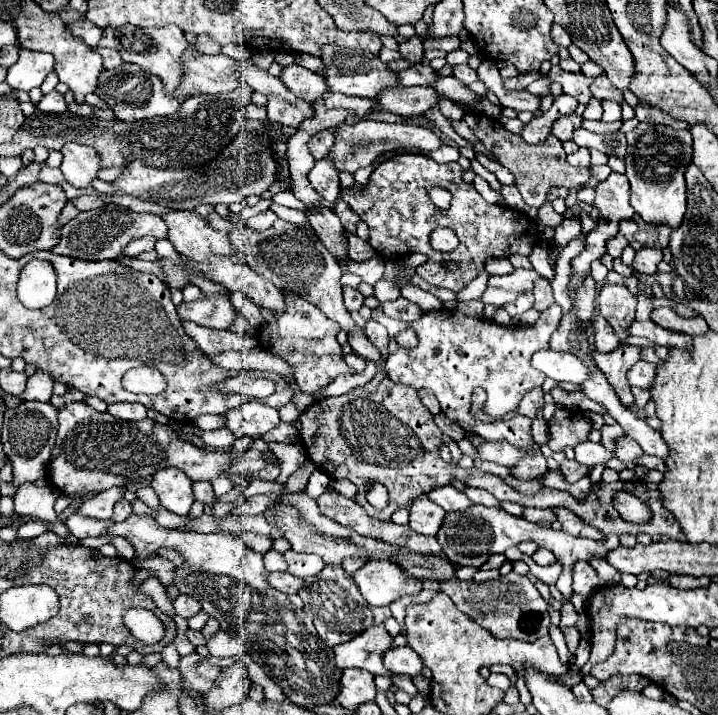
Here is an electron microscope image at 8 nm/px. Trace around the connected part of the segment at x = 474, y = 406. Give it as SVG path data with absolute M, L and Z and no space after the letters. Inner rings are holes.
M482 388L476 389L471 397L471 413L479 420L483 421L484 412L483 405L486 400L486 393L482 392Z

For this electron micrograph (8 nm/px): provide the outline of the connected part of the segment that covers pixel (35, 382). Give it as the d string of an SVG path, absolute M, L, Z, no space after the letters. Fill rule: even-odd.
M35 372L27 380L27 388L19 398L21 400L49 400L51 396L53 396L53 378L45 372Z

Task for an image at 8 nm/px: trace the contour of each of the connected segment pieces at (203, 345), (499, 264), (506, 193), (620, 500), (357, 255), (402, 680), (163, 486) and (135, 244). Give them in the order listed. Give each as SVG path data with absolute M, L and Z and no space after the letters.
M181 322L185 328L185 334L197 342L197 346L205 354L215 354L215 352L225 352L225 350L239 350L247 352L257 346L257 340L253 336L241 336L231 330L213 330L199 326L195 322Z
M489 260L485 268L489 274L511 274L515 270L511 262L503 262L503 260Z
M502 185L501 194L508 207L524 212L533 220L537 217L538 209L525 203L516 186Z
M619 494L613 503L616 510L619 510L619 514L629 522L647 522L651 518L649 508L633 494Z
M343 230L343 236L345 236L345 240L347 240L347 254L349 254L351 260L363 262L363 260L375 256L375 250L369 246L367 240L363 240L363 238L359 238L357 234L351 234L351 232L347 232L347 230Z
M394 674L391 678L392 683L406 691L412 698L419 694L418 689L412 682L412 678L404 674Z
M163 468L155 472L151 478L151 488L159 496L161 506L175 514L187 514L195 500L191 480L177 468Z
M145 236L145 238L137 238L133 242L129 242L129 246L125 246L125 256L129 258L135 258L139 256L141 252L147 252L147 250L153 250L155 248L155 238L153 236Z

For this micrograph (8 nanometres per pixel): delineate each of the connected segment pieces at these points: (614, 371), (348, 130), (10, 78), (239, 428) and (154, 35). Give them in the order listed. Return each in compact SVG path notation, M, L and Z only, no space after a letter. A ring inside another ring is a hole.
M619 346L617 350L613 352L593 352L593 360L595 364L599 366L599 370L607 376L609 384L617 390L619 398L621 398L621 404L625 408L629 408L633 404L633 394L629 390L629 382L625 378L629 366L633 366L633 362L637 362L639 356L639 348L637 346Z
M363 120L355 126L337 126L337 138L335 144L329 152L329 160L333 160L335 168L339 172L357 172L363 166L371 166L381 154L403 154L403 152L421 152L427 154L431 150L437 150L443 146L443 140L427 126L415 124L415 122L399 122L399 124L389 124L389 122L375 122L375 120Z
M19 50L19 60L7 68L7 84L15 90L33 90L41 86L41 82L47 78L47 74L53 72L53 56L45 52L33 52L33 50Z
M249 400L227 414L227 428L235 434L235 438L261 436L275 426L279 426L279 412L257 400Z
M125 24L125 26L107 26L103 30L103 38L99 40L97 46L103 48L113 48L121 54L121 58L125 62L133 62L143 66L145 70L157 74L163 84L165 84L165 92L169 96L173 96L173 86L177 86L177 74L181 74L181 66L177 66L177 62L181 60L183 50L189 48L189 42L185 40L183 32L177 26L167 26L167 28L139 28L133 24Z

